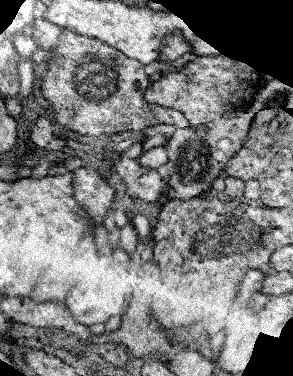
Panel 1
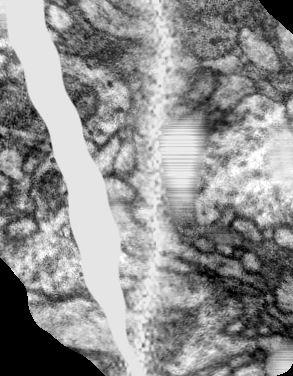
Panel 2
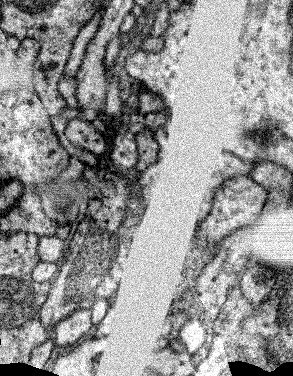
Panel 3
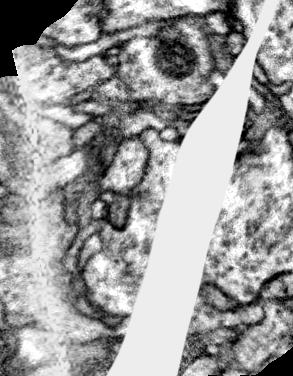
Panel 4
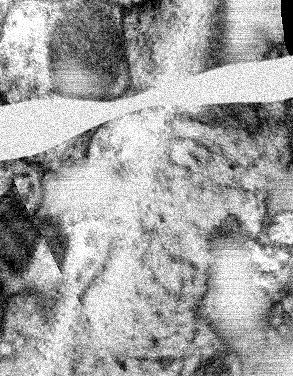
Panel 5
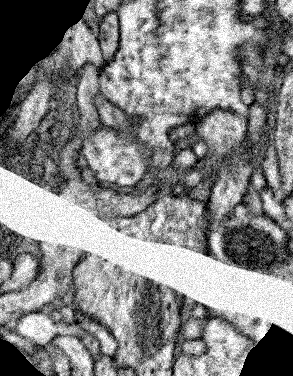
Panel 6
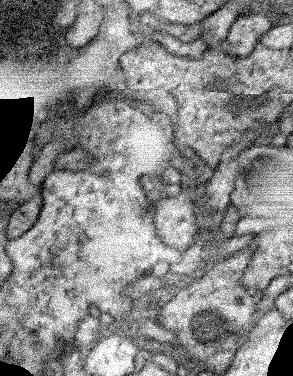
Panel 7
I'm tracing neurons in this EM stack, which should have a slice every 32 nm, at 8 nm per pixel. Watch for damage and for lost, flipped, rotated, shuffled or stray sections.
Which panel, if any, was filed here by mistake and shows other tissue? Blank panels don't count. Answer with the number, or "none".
5

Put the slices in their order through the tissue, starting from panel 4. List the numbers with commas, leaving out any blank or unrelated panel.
4, 7, 6, 1, 2, 3

